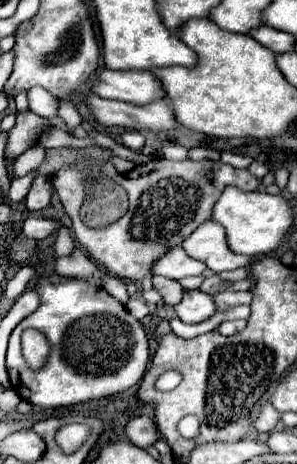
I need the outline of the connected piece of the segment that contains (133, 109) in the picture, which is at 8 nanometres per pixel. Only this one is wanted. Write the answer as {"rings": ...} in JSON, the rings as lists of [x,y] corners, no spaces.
{"rings":[[[98,95],[88,97],[88,107],[100,125],[116,125],[126,129],[148,129],[148,131],[170,131],[180,123],[168,103],[156,101],[148,105],[128,105],[120,101],[108,101]]]}

